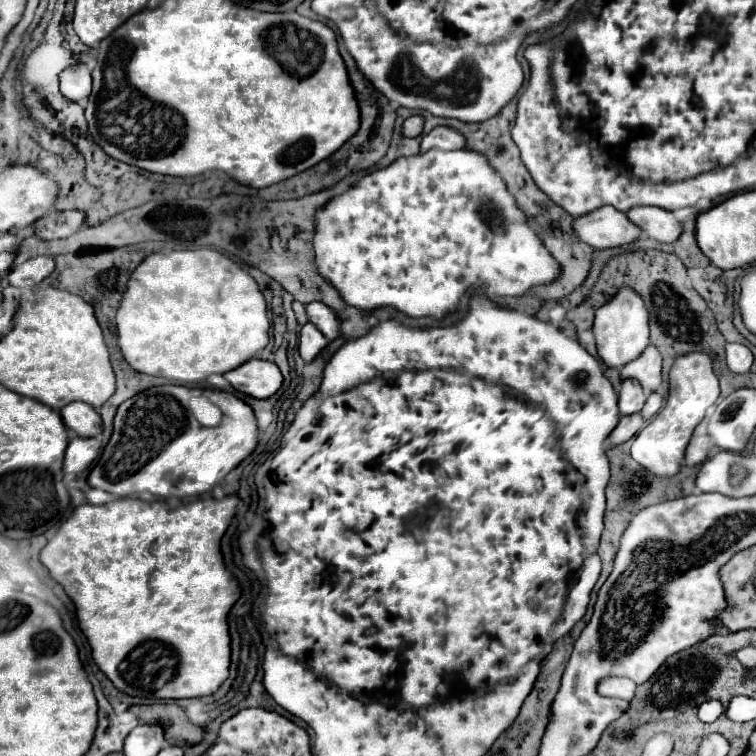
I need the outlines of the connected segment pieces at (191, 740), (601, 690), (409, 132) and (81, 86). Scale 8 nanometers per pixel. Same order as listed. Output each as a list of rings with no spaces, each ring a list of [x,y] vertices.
[[[173,703],[161,705],[133,705],[129,709],[141,723],[153,723],[163,727],[165,741],[177,747],[189,747],[203,739],[203,729],[189,723],[183,709]]]
[[[609,677],[601,679],[601,683],[597,685],[597,693],[605,697],[633,697],[635,687],[637,685],[627,677]]]
[[[413,115],[413,117],[405,119],[403,125],[401,125],[403,137],[419,137],[421,131],[423,131],[423,117],[419,117],[419,115]]]
[[[77,63],[61,71],[61,93],[71,101],[85,101],[91,93],[91,71],[85,63]]]

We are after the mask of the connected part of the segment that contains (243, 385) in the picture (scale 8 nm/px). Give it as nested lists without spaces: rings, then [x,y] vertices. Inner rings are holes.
[[[261,359],[245,361],[241,367],[227,371],[223,377],[237,391],[255,399],[271,397],[283,383],[279,367],[271,361],[261,361]]]

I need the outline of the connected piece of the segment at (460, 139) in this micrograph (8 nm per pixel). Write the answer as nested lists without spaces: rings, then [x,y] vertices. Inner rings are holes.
[[[435,127],[429,135],[423,137],[421,141],[421,153],[429,149],[441,149],[441,151],[453,151],[453,149],[463,149],[465,147],[465,137],[449,127]]]

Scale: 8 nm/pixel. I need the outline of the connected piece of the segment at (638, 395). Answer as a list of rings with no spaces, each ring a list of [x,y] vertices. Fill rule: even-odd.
[[[623,379],[621,391],[619,391],[619,411],[621,415],[631,415],[641,411],[645,403],[645,393],[641,391],[641,385],[635,379]]]

